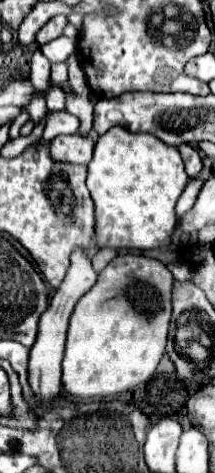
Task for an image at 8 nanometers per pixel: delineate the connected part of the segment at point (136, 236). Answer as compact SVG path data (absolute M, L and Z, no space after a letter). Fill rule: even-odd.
M111 127L95 143L95 153L89 163L87 189L95 203L95 247L111 249L153 249L171 243L171 235L177 225L175 203L181 197L189 177L185 173L177 147L165 145L157 137L147 133L131 133L121 127Z

